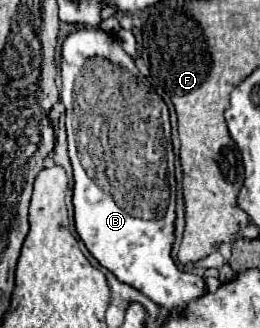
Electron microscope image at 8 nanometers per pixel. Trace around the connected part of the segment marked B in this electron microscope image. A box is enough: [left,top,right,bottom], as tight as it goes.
[60,29,206,311]

